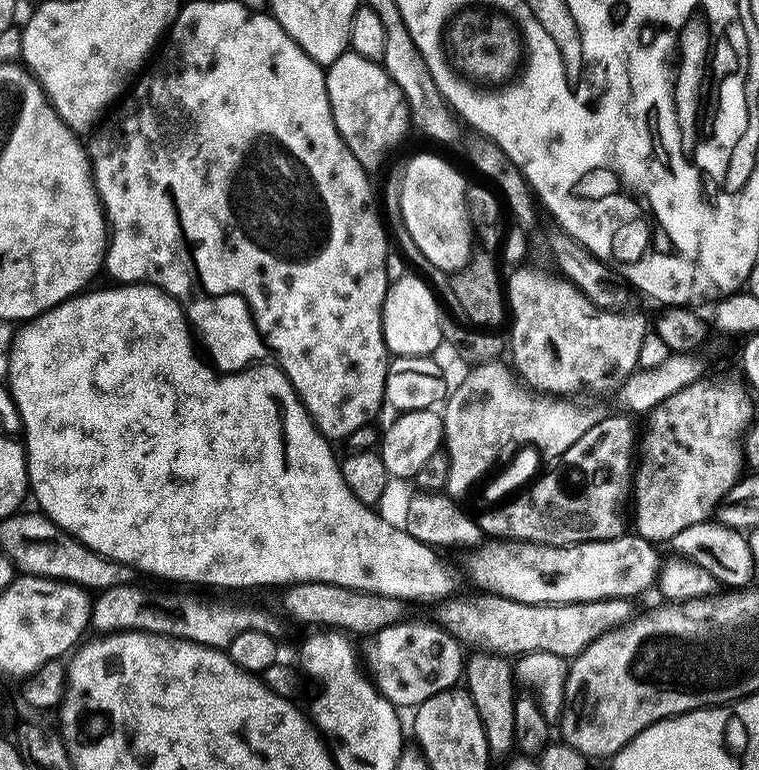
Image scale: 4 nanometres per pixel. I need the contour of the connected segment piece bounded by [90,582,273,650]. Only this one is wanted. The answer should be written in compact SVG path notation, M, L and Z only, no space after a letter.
M139 583L119 584L103 589L93 599L93 629L100 634L110 632L157 632L159 636L179 636L181 640L193 640L207 648L227 650L238 634L255 628L271 629L272 616L256 604L231 604L228 600L207 600L204 596L191 596L191 591L151 592L139 588Z

